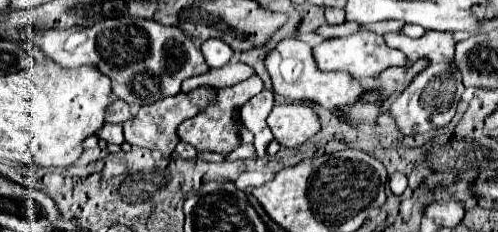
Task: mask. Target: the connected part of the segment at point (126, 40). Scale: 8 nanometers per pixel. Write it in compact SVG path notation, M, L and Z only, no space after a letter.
M110 18L88 28L70 28L36 32L30 38L44 56L62 68L96 66L112 80L112 94L128 104L154 104L160 98L176 96L180 84L196 74L208 72L202 52L192 44L192 38L174 26L162 26L142 18Z

